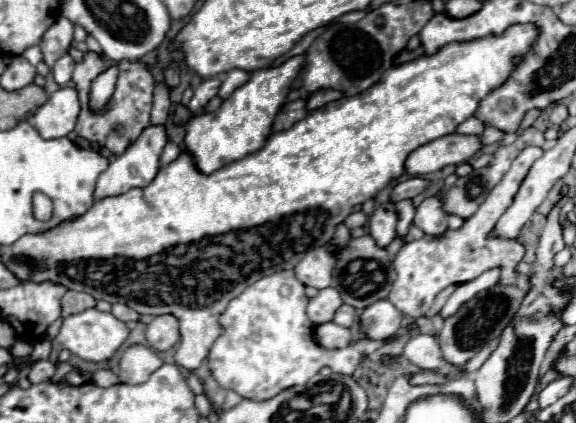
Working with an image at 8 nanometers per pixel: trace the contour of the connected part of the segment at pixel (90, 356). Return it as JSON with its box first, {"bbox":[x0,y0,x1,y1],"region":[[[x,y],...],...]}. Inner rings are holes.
{"bbox":[53,308,129,362],"region":[[[89,308],[79,314],[67,316],[63,320],[63,326],[61,326],[57,338],[53,340],[53,354],[59,354],[61,350],[69,350],[71,354],[75,354],[83,360],[103,362],[115,354],[115,350],[127,340],[127,336],[129,336],[129,328],[125,326],[125,322],[117,320],[109,312],[99,312],[95,308]]]}

